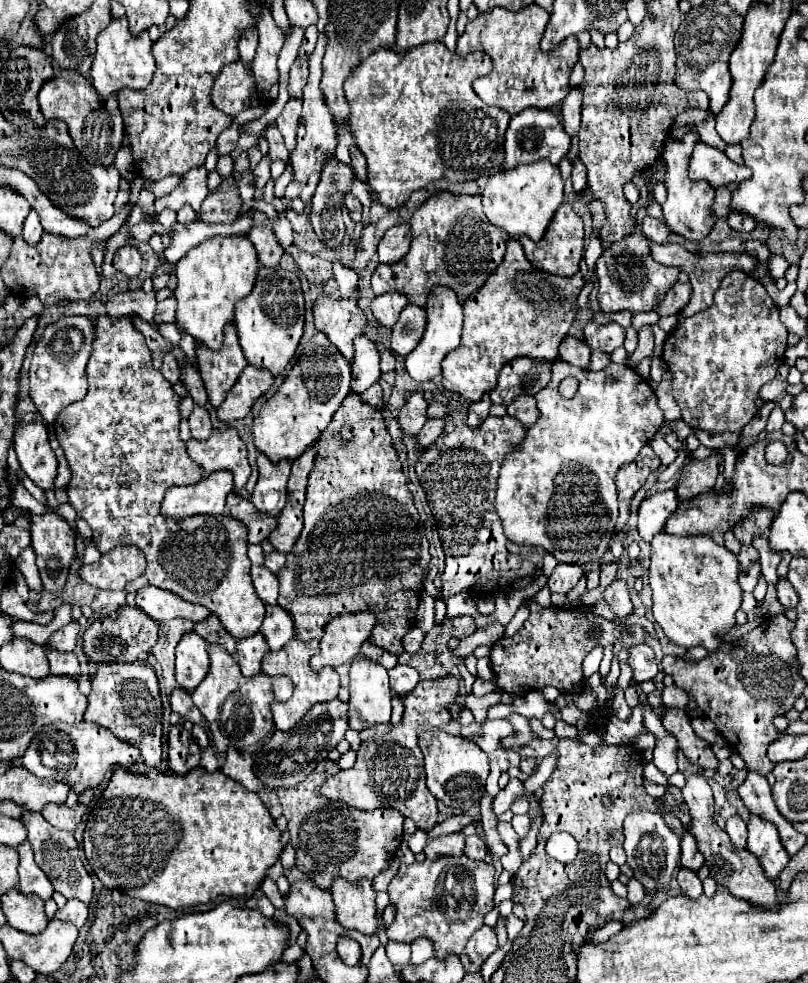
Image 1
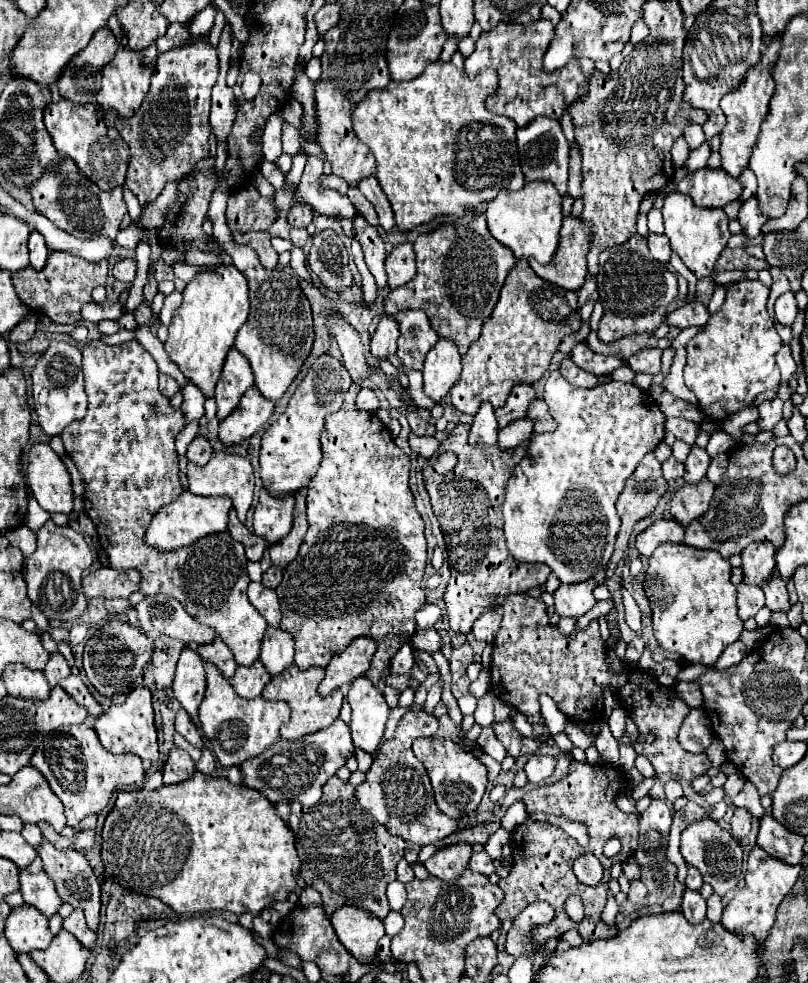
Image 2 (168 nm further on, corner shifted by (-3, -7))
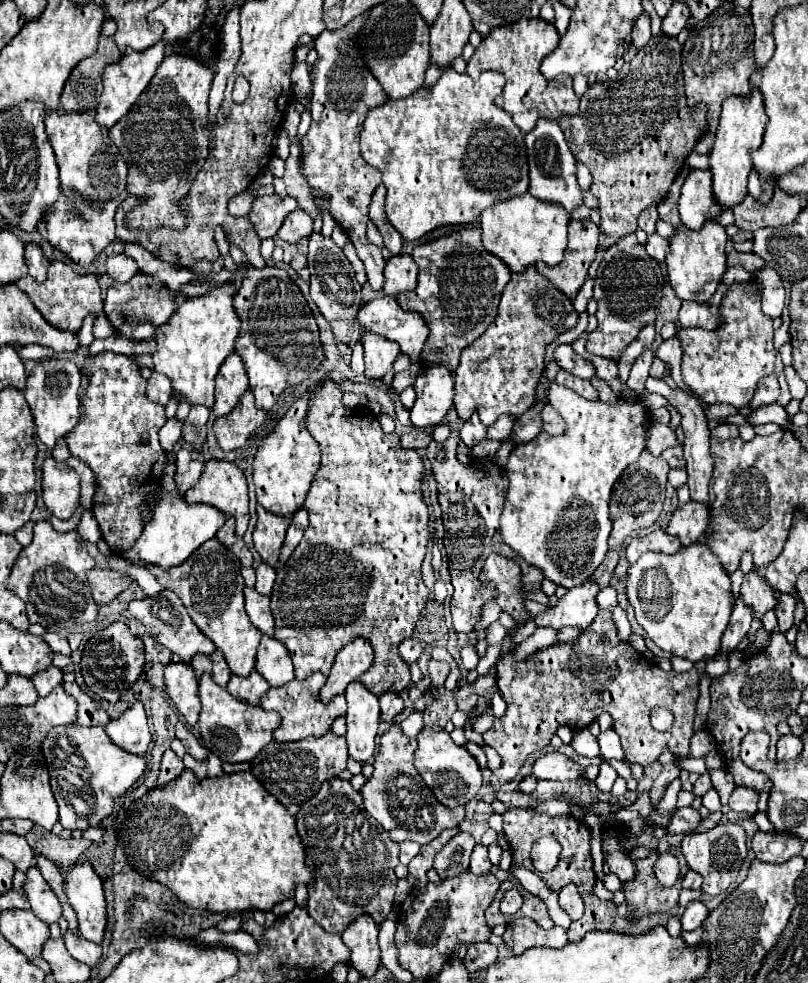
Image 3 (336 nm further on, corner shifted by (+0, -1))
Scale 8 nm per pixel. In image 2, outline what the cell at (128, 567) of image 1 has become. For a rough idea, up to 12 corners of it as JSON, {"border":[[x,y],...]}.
{"border":[[100,568],[84,580],[86,598],[128,598],[136,570]]}

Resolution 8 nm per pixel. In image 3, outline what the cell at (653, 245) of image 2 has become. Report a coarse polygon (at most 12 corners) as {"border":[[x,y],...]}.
{"border":[[651,234],[645,248],[651,258],[665,262],[669,242]]}

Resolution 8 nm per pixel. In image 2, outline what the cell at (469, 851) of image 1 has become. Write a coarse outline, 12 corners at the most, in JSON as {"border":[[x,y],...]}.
{"border":[[486,850],[472,854],[470,870],[490,876],[494,864]]}

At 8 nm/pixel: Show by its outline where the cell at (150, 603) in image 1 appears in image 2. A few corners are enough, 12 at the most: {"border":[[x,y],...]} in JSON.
{"border":[[146,596],[136,610],[146,636],[166,634],[188,648],[216,632],[196,624],[170,596]]}

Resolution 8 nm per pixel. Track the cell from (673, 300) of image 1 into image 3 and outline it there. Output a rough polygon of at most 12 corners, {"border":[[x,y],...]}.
{"border":[[683,302],[679,322],[683,328],[715,330],[715,306]]}

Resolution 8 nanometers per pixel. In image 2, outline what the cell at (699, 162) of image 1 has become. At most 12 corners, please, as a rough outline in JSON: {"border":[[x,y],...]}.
{"border":[[710,168],[690,172],[676,190],[698,208],[724,208],[738,180]]}

